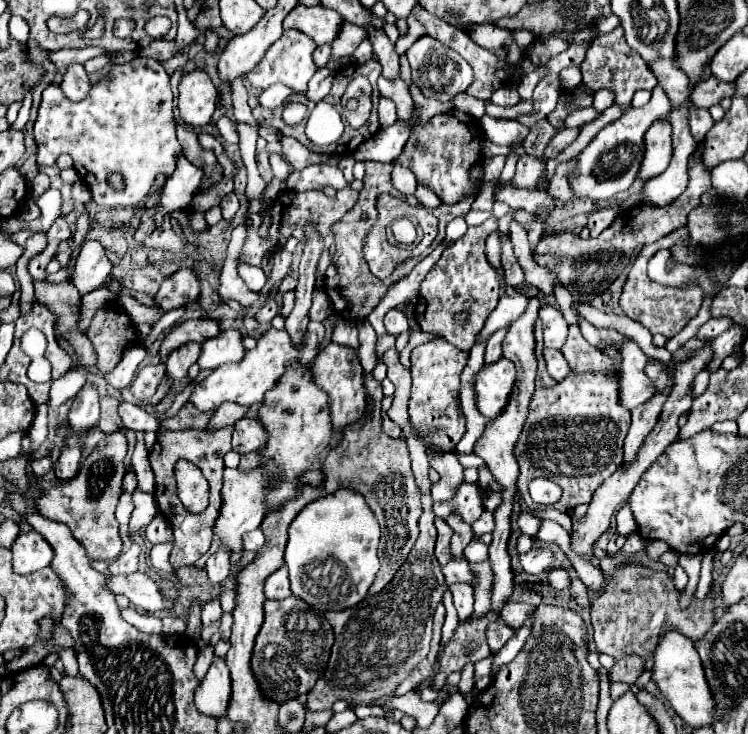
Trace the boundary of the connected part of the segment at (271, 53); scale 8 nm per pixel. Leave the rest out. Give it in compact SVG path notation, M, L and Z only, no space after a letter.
M284 30L282 38L268 50L264 60L248 74L248 80L252 86L256 86L260 90L266 90L270 84L282 82L296 92L304 92L308 88L308 80L318 70L312 60L314 50L316 50L316 42L310 36L304 36L302 32L296 32L296 30Z

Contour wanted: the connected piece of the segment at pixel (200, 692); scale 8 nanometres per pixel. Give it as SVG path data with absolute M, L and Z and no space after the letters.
M214 654L214 660L210 664L210 670L206 678L202 680L200 688L196 690L196 708L208 710L210 716L226 716L228 708L228 696L230 696L230 670L226 666L224 658L218 658Z

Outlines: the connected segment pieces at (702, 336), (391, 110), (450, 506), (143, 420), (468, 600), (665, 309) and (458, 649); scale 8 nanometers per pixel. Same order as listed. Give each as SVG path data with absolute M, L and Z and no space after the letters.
M720 318L720 320L708 320L704 322L698 332L696 332L696 338L698 340L714 340L718 334L722 334L724 330L728 330L732 326L732 322L728 318Z
M380 97L378 105L378 117L381 127L388 127L397 120L396 107L392 100Z
M462 482L456 490L456 496L446 502L434 502L434 514L438 518L448 518L450 514L460 514L464 522L472 524L482 512L482 492L468 482Z
M120 402L120 416L126 424L126 428L130 430L142 430L142 432L148 432L148 430L158 430L158 420L150 414L146 414L144 410L140 410L138 406L134 406L132 402Z
M452 584L450 586L454 606L458 610L460 620L468 620L474 612L474 590L470 584Z
M680 228L672 234L668 234L666 238L648 244L640 250L640 254L634 260L634 266L628 272L622 296L620 296L620 308L624 310L626 316L630 316L632 320L638 320L642 326L646 326L652 334L664 334L666 338L676 336L682 328L686 328L686 324L698 314L700 306L702 306L702 290L698 286L686 286L686 288L668 288L662 286L658 282L652 282L646 274L646 266L648 260L662 248L672 248L672 244L676 244L676 240L684 240L684 236L688 236L688 228Z
M486 612L478 620L460 622L460 626L454 630L454 636L450 638L450 642L444 644L444 652L442 652L442 658L440 658L440 670L434 676L434 684L432 684L434 690L440 690L444 686L444 678L450 672L448 668L462 670L468 662L476 664L478 660L484 660L486 656L490 656L490 652L486 652L488 642L486 642L484 630L496 618L498 618L498 614Z

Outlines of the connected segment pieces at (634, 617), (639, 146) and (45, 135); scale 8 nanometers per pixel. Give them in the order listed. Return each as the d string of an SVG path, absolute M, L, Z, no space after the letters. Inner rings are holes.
M624 564L612 574L604 592L592 602L590 614L594 626L594 642L600 652L612 658L636 654L646 660L656 648L656 636L668 628L676 628L694 642L700 640L700 636L704 636L704 632L708 632L712 626L714 602L710 598L694 598L694 604L682 612L680 592L674 588L674 580L666 572L638 564Z
M662 86L652 90L652 100L642 108L630 108L622 114L620 120L604 126L594 140L576 156L576 166L568 174L570 188L574 198L590 198L590 200L606 200L614 194L626 192L636 180L636 172L640 168L640 160L644 158L644 132L656 122L660 116L666 116L672 110L670 100Z
M134 58L126 64L116 64L102 76L88 92L86 98L72 102L60 90L60 84L48 84L42 92L42 104L34 124L34 138L38 146L38 164L54 164L60 154L70 154L74 168L84 184L90 188L92 198L100 206L132 206L144 200L158 174L170 176L176 168L176 152L182 150L176 140L176 122L172 116L172 90L170 78L162 64L152 58ZM118 172L126 180L124 190L112 190L108 178Z

